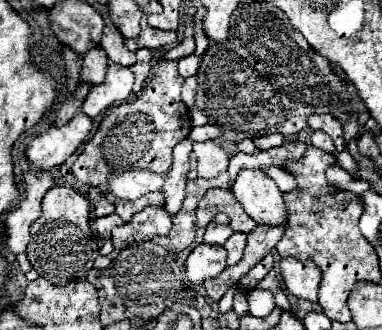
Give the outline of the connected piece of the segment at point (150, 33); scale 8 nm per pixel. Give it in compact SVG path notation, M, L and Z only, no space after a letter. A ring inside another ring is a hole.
M141 19L141 33L135 39L137 47L147 47L147 49L161 49L167 45L173 45L177 41L177 33L173 31L159 31L147 25L147 19Z

